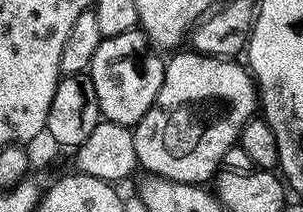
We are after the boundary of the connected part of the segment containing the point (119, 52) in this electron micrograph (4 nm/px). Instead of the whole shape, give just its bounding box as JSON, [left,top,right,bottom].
[89,29,165,127]

